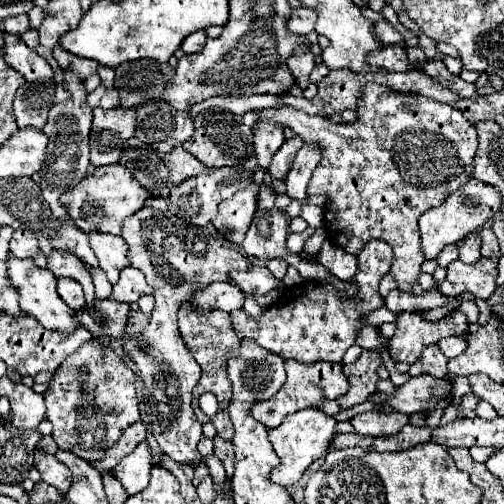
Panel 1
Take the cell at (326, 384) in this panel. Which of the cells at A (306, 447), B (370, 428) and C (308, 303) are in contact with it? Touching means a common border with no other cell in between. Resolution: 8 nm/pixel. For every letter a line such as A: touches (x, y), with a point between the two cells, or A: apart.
A: touches (291, 414)
B: apart
C: touches (312, 362)

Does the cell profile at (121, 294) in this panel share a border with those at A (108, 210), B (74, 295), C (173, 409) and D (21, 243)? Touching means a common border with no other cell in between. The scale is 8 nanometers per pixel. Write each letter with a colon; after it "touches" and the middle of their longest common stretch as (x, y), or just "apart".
A: apart
B: apart
C: touches (145, 278)
D: apart

